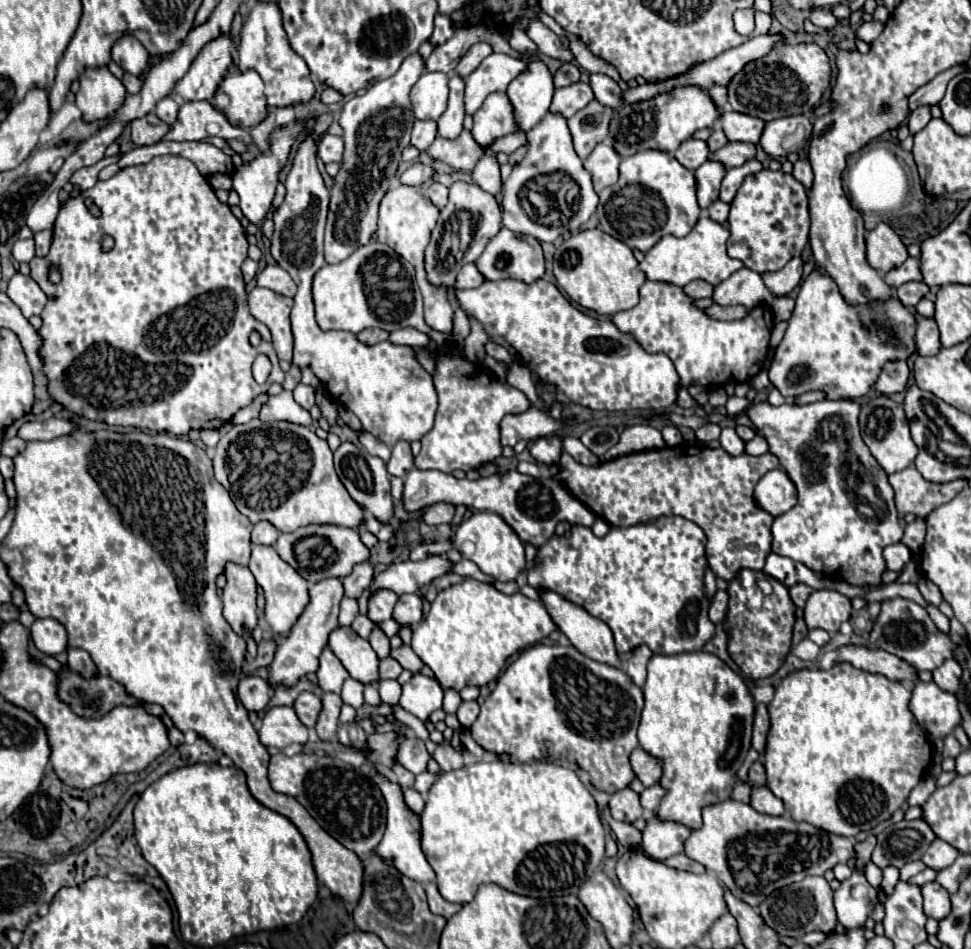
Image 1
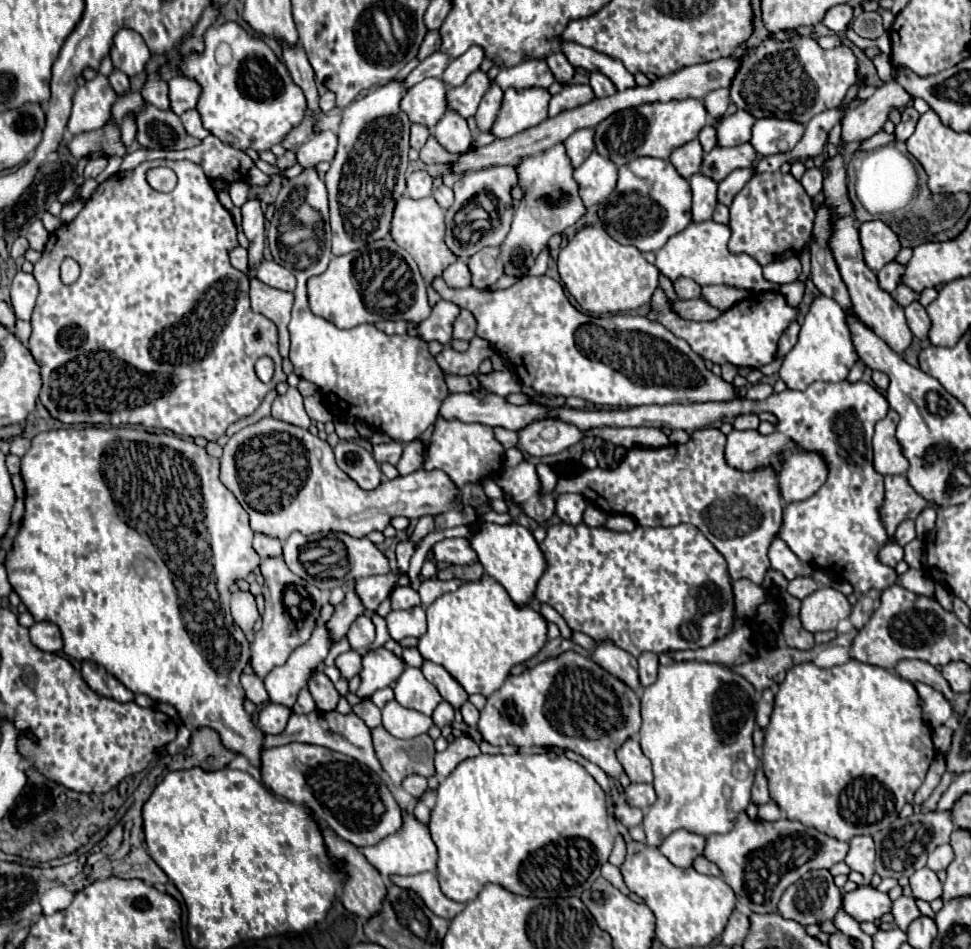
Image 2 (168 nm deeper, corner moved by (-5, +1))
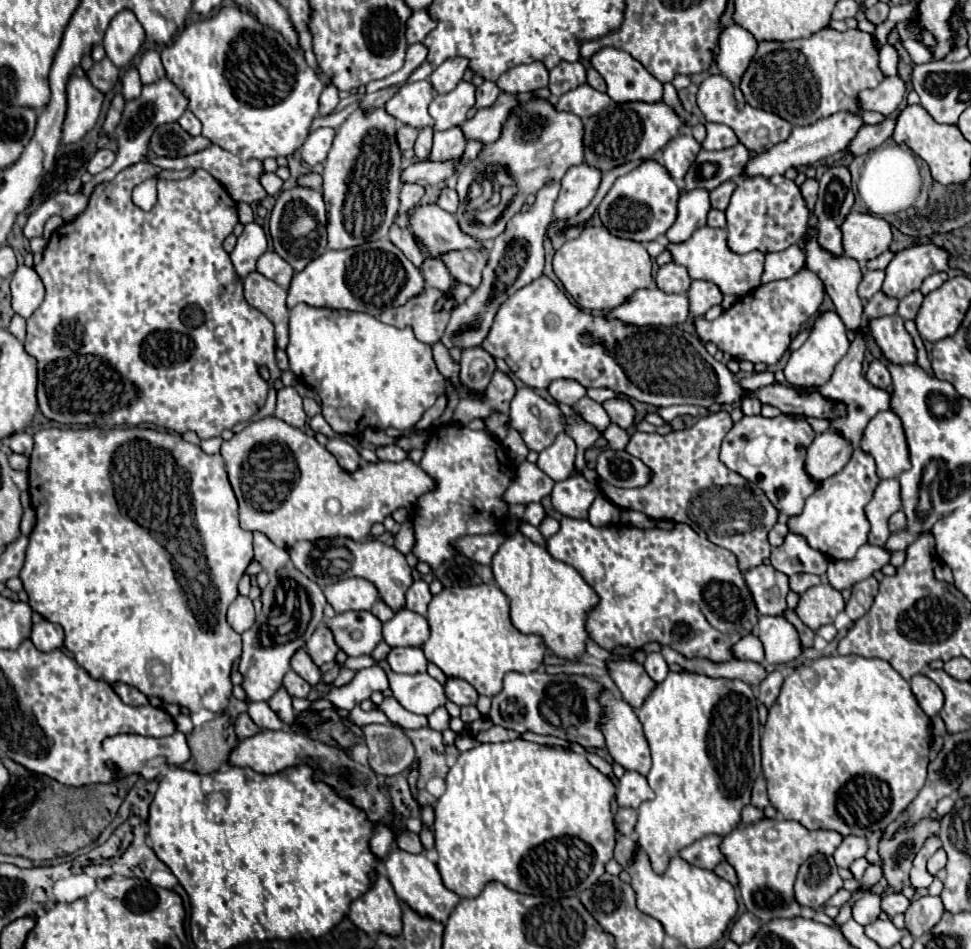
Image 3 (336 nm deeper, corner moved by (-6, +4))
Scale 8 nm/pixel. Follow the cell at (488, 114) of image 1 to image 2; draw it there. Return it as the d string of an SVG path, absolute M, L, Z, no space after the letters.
M492 83L492 87L488 87L484 99L480 101L478 113L474 115L480 131L488 131L492 127L492 123L494 123L494 119L498 115L500 103L502 103L502 89L496 87L496 83Z

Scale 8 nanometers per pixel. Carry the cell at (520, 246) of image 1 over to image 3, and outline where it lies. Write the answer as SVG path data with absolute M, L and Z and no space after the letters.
M467 248L461 252L449 252L441 260L449 264L453 278L461 284L477 288L481 284L481 272L487 266L487 250L485 248Z

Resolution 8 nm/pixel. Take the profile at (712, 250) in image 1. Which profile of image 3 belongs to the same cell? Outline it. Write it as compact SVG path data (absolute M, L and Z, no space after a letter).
M703 226L699 228L689 240L673 244L667 244L667 250L673 256L675 264L681 264L689 270L689 276L693 280L709 280L715 282L723 294L735 294L735 296L743 296L745 292L751 292L759 286L759 278L763 272L763 260L765 256L761 252L749 252L749 254L735 254L729 250L727 246L727 230L723 228L711 228L711 226Z

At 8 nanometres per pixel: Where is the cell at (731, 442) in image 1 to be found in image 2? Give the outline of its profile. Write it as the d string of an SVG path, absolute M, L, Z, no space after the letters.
M732 431L726 443L726 463L738 471L756 471L772 467L778 471L786 451L796 451L796 443L778 431L762 435L758 431Z

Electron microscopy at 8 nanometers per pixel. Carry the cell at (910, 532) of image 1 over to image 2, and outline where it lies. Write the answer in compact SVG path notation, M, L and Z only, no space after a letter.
M906 519L904 523L900 523L900 527L896 529L894 533L894 541L904 547L906 543L910 543L912 539L916 539L916 531L914 531L914 521L912 519Z

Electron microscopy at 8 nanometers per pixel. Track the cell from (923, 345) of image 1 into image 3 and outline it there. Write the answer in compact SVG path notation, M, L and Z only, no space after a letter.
M917 290L917 292L911 292L909 296L905 296L901 302L899 302L899 310L897 314L905 320L915 320L917 318L917 312L923 304L923 294Z

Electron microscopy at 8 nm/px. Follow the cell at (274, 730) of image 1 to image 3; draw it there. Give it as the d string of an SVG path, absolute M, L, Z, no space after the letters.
M251 702L247 712L249 712L251 720L265 730L283 730L285 728L285 722L269 708L267 702Z

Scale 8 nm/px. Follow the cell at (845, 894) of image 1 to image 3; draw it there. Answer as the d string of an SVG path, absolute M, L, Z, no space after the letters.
M889 894L889 896L885 896L883 900L881 900L881 910L889 916L889 918L893 918L895 914L901 914L901 912L905 912L907 908L909 908L909 900L903 896L903 894Z

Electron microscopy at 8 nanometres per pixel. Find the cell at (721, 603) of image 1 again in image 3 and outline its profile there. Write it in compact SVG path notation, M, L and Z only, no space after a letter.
M761 564L743 574L745 584L753 596L759 616L779 616L787 608L785 596L789 582L783 572L777 572L771 564Z

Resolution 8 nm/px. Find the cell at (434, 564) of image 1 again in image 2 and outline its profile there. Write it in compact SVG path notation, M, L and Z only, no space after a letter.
M392 569L386 575L372 575L366 579L358 579L356 581L356 595L360 599L360 603L364 603L366 609L376 611L378 605L396 589L402 585L410 585L406 575L398 575L396 569Z

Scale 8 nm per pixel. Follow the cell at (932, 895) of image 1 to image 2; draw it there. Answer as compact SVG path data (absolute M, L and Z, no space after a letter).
M922 867L910 875L910 889L914 897L920 897L924 901L932 901L942 895L942 883L928 867Z

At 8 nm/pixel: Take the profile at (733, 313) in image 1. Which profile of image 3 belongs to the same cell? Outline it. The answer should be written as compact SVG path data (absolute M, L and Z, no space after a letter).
M649 288L635 292L621 308L613 308L607 318L619 318L625 324L637 326L673 326L689 320L689 298Z

